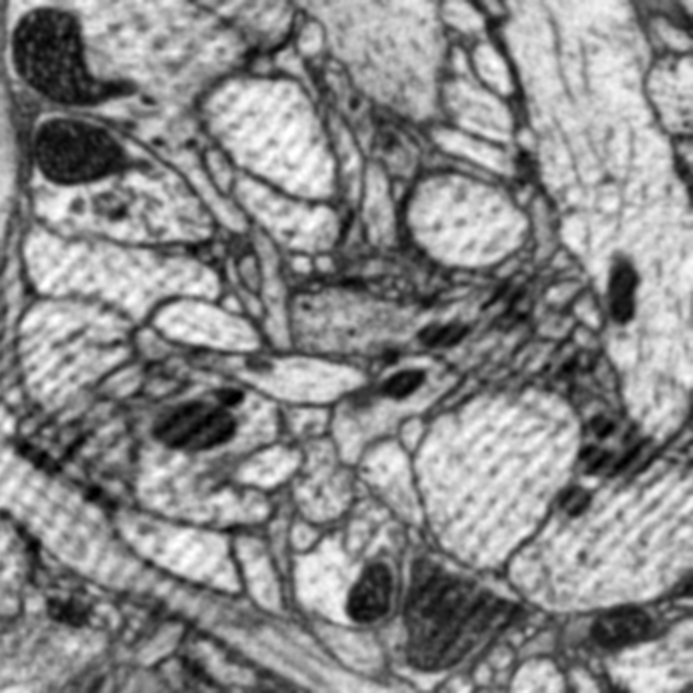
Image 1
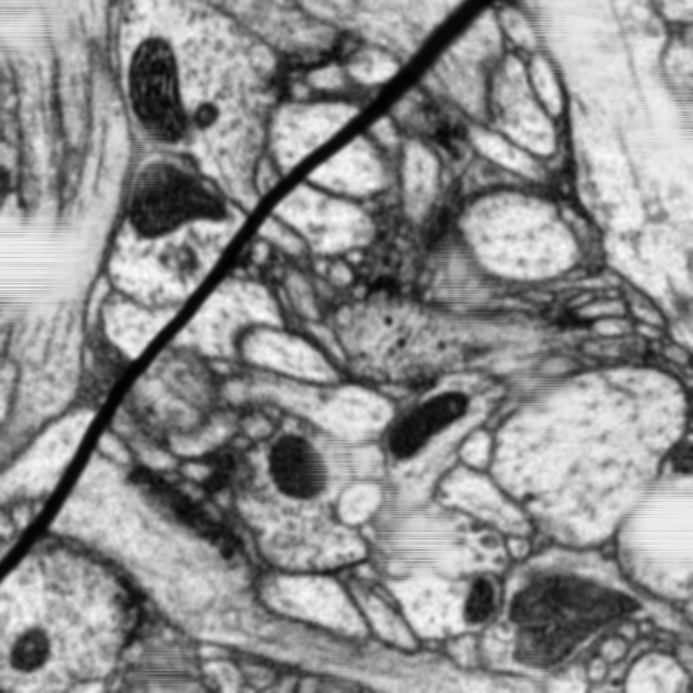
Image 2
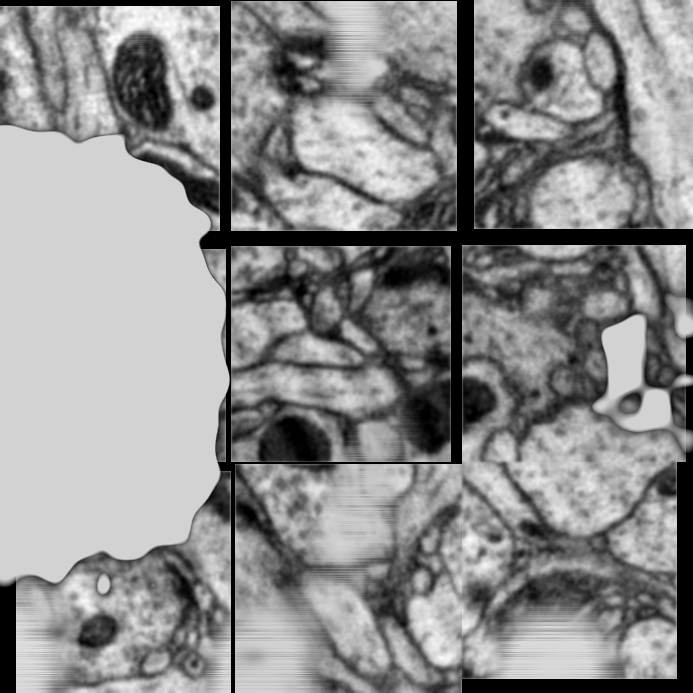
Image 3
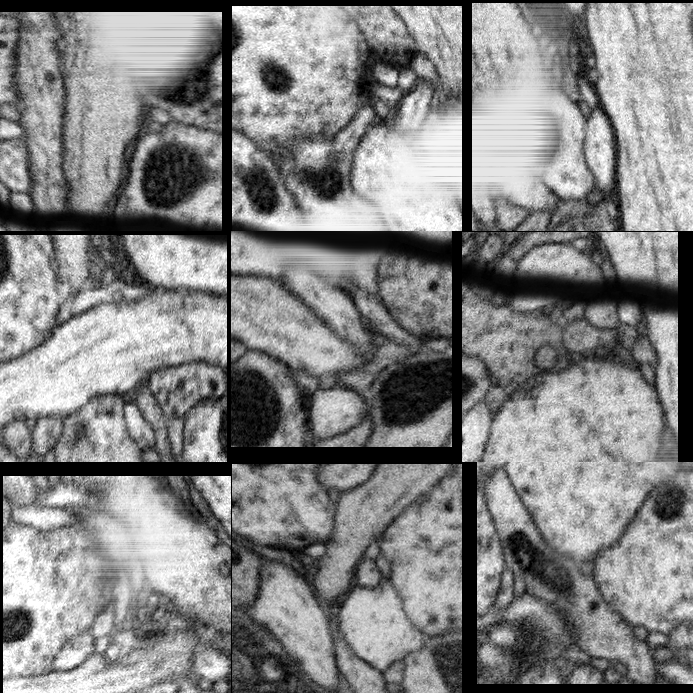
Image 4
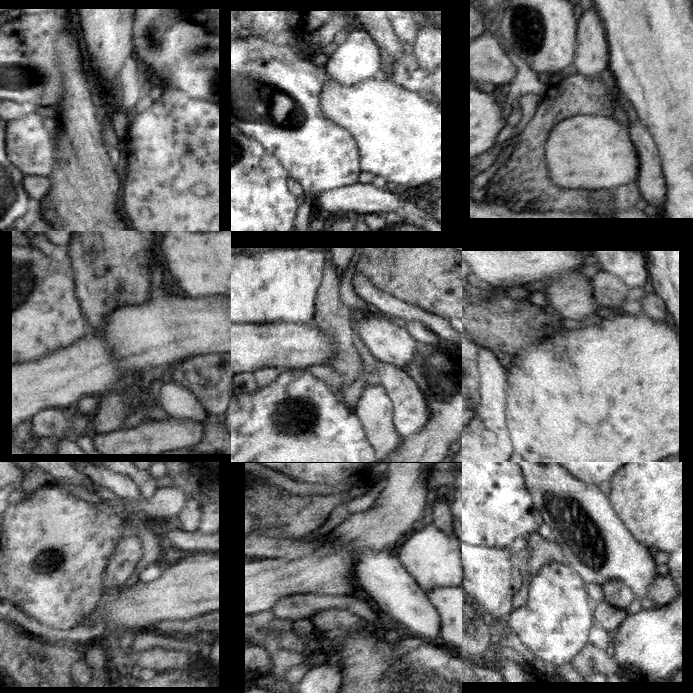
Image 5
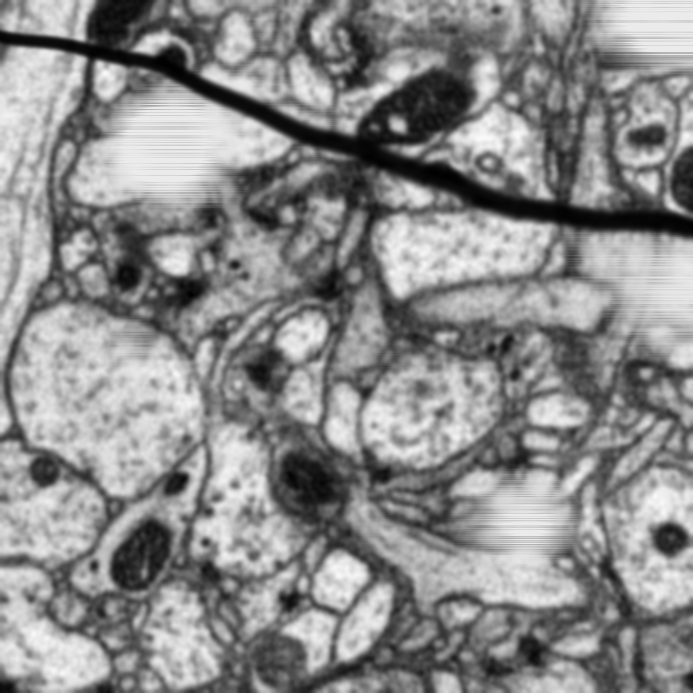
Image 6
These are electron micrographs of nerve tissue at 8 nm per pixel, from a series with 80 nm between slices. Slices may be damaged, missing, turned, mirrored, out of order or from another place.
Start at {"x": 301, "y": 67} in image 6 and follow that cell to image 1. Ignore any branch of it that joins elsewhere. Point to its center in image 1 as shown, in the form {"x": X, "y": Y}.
{"x": 309, "y": 40}

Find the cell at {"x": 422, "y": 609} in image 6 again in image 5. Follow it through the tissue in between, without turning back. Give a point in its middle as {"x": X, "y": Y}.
{"x": 453, "y": 378}

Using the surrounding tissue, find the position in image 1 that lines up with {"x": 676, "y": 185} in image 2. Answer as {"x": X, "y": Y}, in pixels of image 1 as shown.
{"x": 639, "y": 170}

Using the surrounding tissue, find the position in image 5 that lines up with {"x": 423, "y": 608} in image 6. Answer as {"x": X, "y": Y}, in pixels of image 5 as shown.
{"x": 343, "y": 601}

